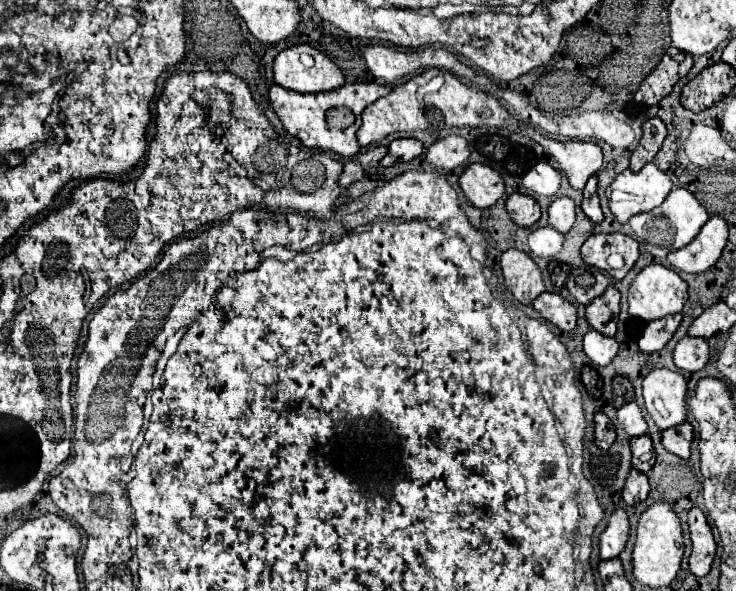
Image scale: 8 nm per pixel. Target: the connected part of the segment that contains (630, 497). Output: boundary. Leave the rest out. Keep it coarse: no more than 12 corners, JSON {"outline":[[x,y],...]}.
{"outline":[[632,470],[622,488],[628,506],[646,500],[648,482],[638,470]]}

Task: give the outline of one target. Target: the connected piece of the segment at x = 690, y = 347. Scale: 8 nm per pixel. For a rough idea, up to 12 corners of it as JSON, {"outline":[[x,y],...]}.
{"outline":[[684,336],[674,364],[688,374],[702,370],[710,352],[704,338]]}

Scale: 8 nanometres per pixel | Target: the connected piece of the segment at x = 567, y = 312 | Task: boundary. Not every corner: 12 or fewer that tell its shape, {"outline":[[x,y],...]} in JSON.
{"outline":[[540,294],[534,310],[560,330],[576,326],[576,308]]}

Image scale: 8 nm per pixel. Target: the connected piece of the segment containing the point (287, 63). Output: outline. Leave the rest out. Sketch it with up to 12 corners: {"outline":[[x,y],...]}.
{"outline":[[308,44],[274,58],[274,84],[300,94],[346,82],[336,64]]}

